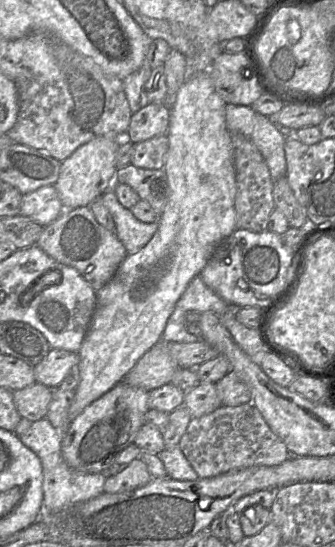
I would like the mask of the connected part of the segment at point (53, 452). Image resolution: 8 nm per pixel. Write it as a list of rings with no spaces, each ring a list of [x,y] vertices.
[[[46,418],[32,422],[31,427],[20,437],[21,442],[40,459],[43,471],[43,516],[52,516],[76,504],[91,500],[104,492],[106,477],[104,473],[90,474],[71,469],[62,455],[63,433],[52,426]]]

